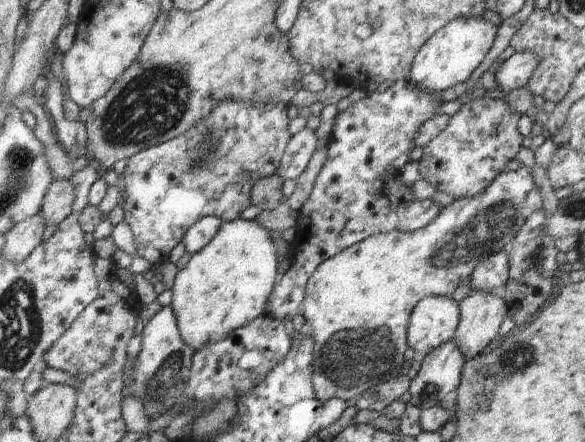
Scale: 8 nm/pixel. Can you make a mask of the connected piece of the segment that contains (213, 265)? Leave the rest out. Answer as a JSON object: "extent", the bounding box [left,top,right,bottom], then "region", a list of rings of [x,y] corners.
{"extent":[169,217,279,350],"region":[[[239,217],[223,221],[210,243],[192,254],[184,270],[176,274],[169,306],[176,316],[182,340],[192,350],[200,350],[207,343],[220,342],[232,330],[263,315],[279,277],[273,241],[270,232],[256,220]]]}

